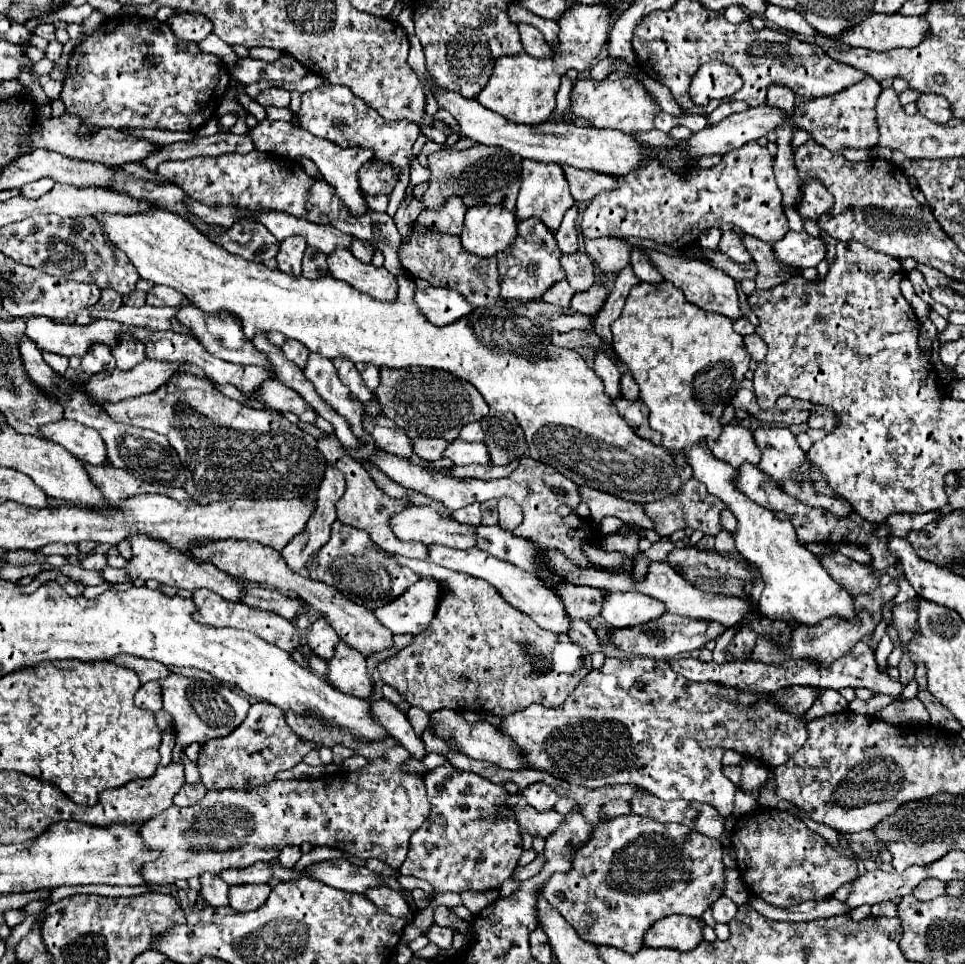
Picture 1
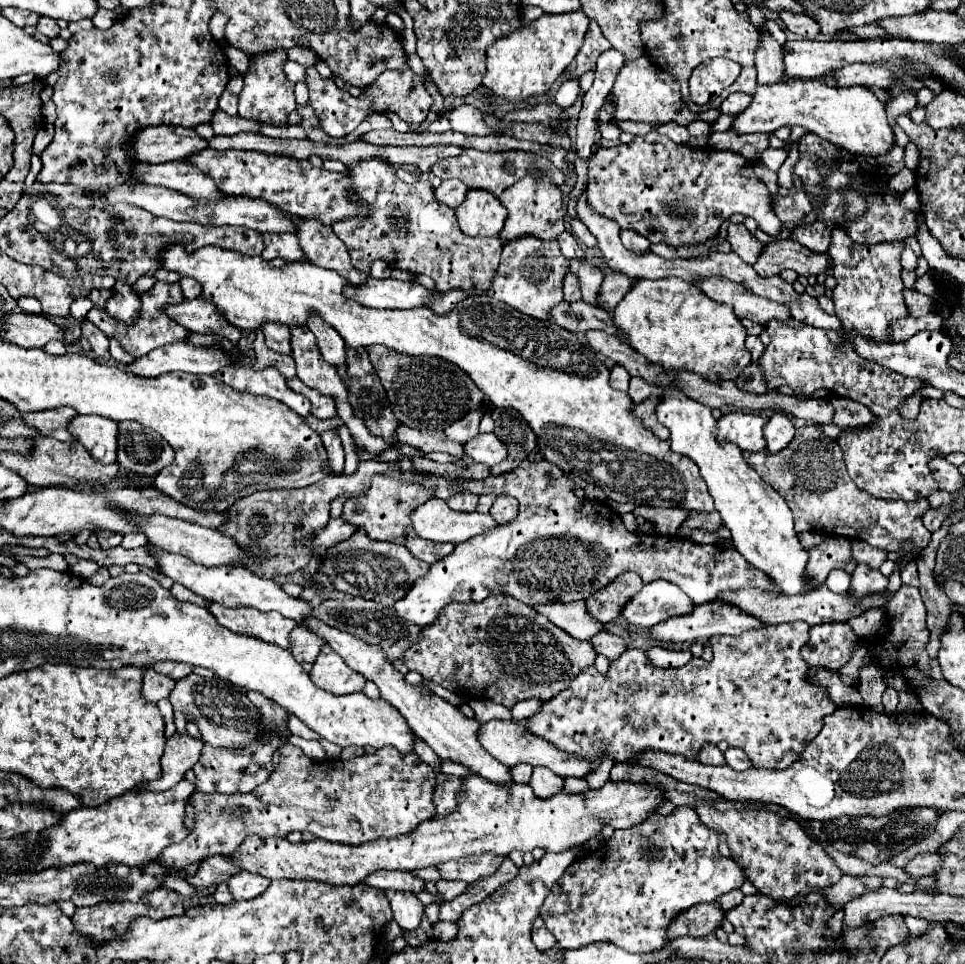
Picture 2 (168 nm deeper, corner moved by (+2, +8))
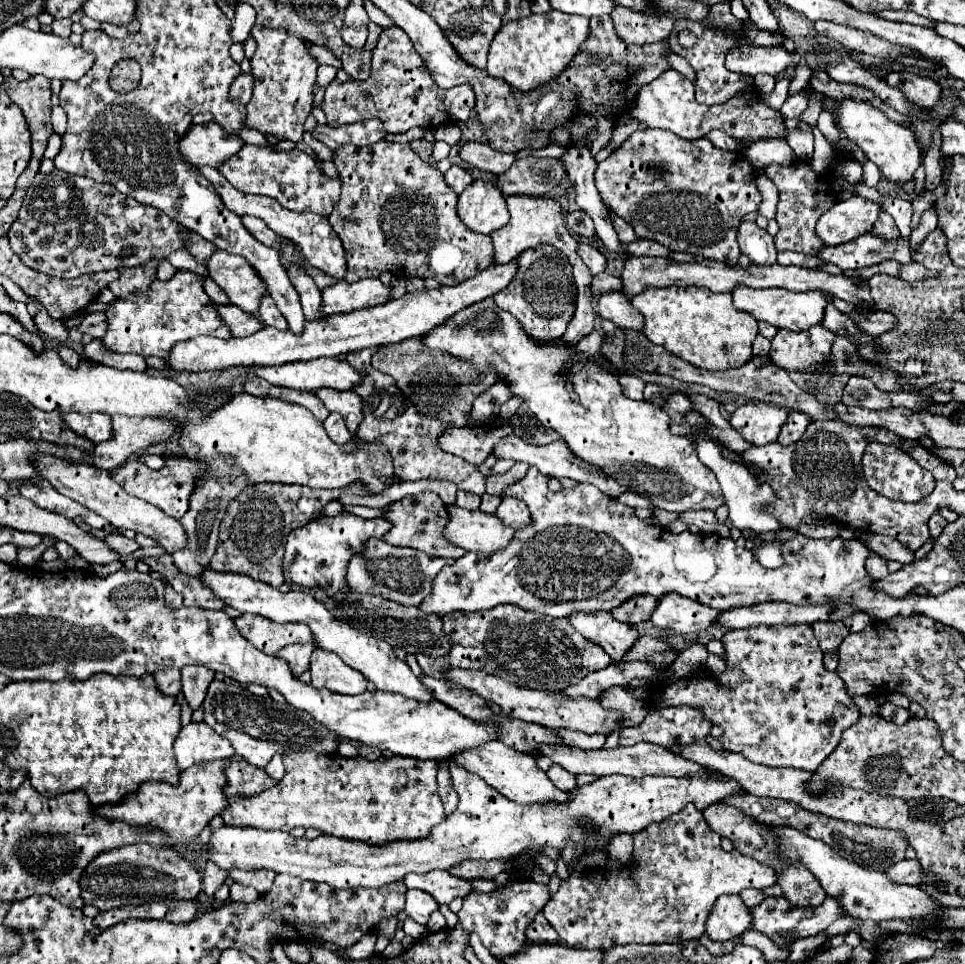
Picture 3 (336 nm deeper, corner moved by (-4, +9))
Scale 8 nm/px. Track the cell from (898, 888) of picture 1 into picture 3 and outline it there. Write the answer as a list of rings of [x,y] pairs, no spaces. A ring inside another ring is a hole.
[[[827,896],[825,902],[821,906],[815,908],[813,916],[803,920],[799,924],[799,928],[795,928],[795,932],[789,932],[787,936],[795,936],[795,938],[805,938],[805,936],[815,936],[819,932],[823,932],[829,924],[833,924],[837,918],[841,918],[845,912],[839,904],[839,900],[835,900],[833,896]]]

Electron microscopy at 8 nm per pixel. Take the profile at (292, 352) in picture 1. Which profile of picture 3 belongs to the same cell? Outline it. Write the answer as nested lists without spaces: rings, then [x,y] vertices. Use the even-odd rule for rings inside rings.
[[[271,296],[263,298],[263,304],[259,308],[259,316],[261,316],[265,326],[273,326],[273,328],[279,328],[279,330],[287,330],[289,328],[285,318],[283,318],[283,314],[279,312],[279,308],[277,308],[277,304],[275,304],[275,300]]]

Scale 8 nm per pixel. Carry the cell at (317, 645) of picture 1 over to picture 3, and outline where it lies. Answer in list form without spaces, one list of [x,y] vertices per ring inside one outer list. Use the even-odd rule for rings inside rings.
[[[313,642],[307,644],[289,644],[285,648],[281,648],[277,652],[279,658],[285,658],[289,662],[291,672],[295,672],[295,676],[301,676],[307,668],[309,668],[309,656],[315,650]]]

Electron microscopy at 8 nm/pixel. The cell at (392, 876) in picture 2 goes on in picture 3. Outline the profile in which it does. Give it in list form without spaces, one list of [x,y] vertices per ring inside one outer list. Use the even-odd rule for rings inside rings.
[[[427,872],[423,876],[407,874],[403,882],[407,888],[419,888],[431,894],[439,904],[449,904],[453,898],[465,898],[471,892],[471,884],[451,876],[449,872]]]

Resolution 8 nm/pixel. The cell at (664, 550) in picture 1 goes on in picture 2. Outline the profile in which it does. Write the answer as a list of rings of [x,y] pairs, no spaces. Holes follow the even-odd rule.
[[[717,511],[712,513],[698,513],[689,517],[689,519],[681,524],[682,528],[688,528],[690,530],[703,529],[710,533],[717,532],[721,525],[722,519]]]

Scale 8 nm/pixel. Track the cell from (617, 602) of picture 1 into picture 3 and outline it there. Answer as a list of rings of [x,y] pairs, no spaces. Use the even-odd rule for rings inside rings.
[[[669,592],[657,600],[657,606],[649,620],[657,628],[675,630],[679,634],[691,634],[709,628],[717,614],[717,610],[707,608],[705,604],[699,604],[677,592]]]

